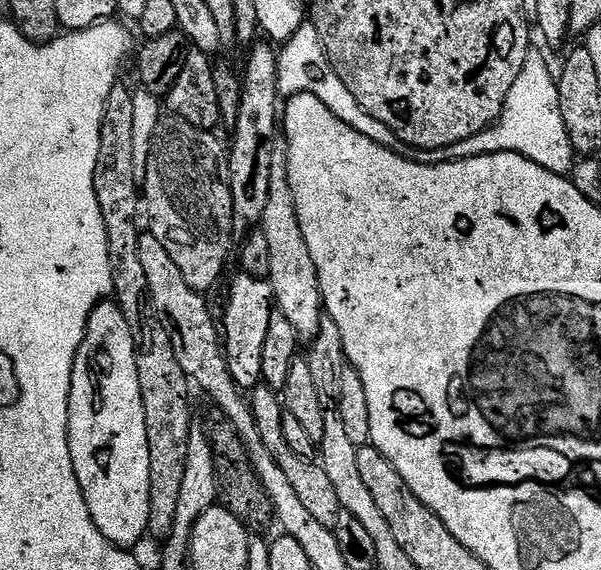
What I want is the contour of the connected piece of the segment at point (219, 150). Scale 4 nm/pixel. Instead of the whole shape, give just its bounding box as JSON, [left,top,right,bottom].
[141,114,233,294]

